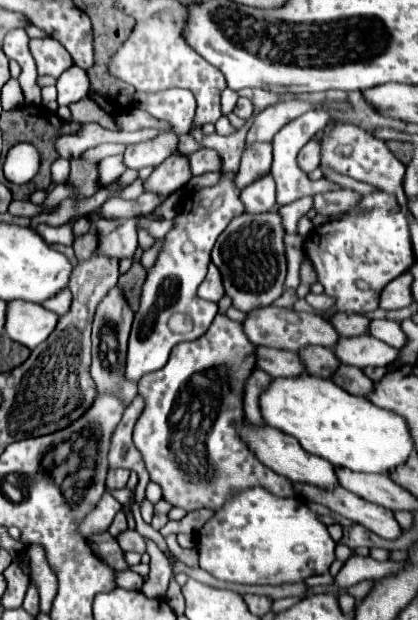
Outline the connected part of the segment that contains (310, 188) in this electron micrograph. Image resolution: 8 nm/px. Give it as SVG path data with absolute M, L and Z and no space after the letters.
M286 124L272 140L274 146L274 162L272 162L272 178L276 180L276 202L292 204L298 198L314 196L318 192L340 190L342 186L334 182L312 182L304 170L298 166L296 156L302 150L302 142L294 142L294 126Z

